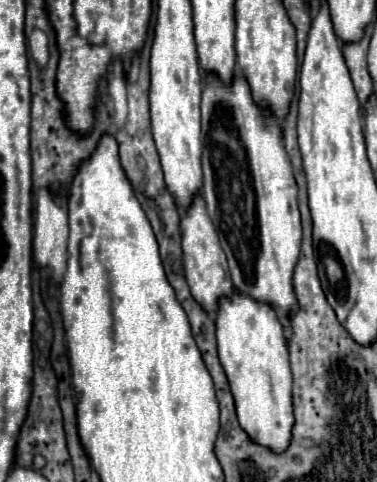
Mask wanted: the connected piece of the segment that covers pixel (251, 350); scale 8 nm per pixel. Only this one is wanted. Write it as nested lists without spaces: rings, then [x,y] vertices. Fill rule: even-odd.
[[[234,292],[230,300],[220,300],[216,338],[220,364],[226,372],[242,430],[252,442],[282,454],[292,440],[294,412],[288,346],[276,310],[268,304],[252,302],[252,298],[244,298],[244,294]]]

